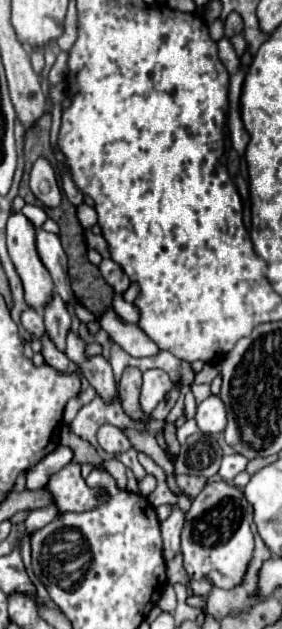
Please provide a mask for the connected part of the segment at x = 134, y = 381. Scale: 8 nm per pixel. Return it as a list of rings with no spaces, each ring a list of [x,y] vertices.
[[[125,368],[121,380],[119,380],[119,394],[121,394],[121,406],[133,420],[141,420],[141,408],[139,408],[139,368]]]

